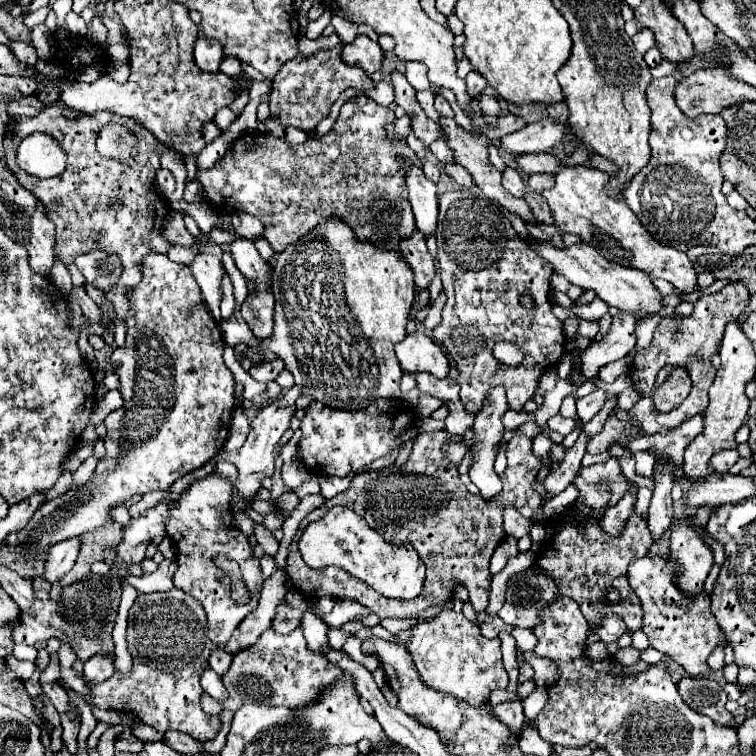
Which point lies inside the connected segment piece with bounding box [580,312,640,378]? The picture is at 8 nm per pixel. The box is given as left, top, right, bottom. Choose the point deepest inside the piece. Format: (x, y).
(621, 339)

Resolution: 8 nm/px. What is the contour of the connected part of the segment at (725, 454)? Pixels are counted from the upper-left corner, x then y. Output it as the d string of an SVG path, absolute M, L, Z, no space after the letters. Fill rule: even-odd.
M737 449L722 450L722 452L718 452L718 454L714 454L714 456L710 458L710 466L712 466L716 472L724 474L724 472L728 472L728 470L738 462L738 458L740 458L740 454L738 454Z

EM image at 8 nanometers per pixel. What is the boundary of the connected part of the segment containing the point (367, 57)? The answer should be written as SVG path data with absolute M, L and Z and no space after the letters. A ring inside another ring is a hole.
M356 36L354 42L344 46L344 62L350 66L360 66L366 74L374 74L380 70L384 60L382 48L378 42L370 40L368 36Z

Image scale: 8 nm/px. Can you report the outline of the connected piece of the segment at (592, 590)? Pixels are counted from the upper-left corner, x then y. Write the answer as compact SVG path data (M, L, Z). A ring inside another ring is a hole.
M570 508L566 518L558 518L552 522L554 522L552 528L556 534L552 537L550 546L537 558L537 563L552 580L556 580L560 594L572 598L580 606L588 624L594 628L602 618L600 614L604 612L604 606L600 604L600 590L606 590L608 586L612 586L620 592L622 600L624 598L632 600L632 604L618 604L614 612L626 622L630 632L640 630L642 628L642 606L626 580L626 570L632 558L646 556L652 546L652 534L648 530L646 518L634 512L628 518L618 538L612 538L610 534L606 534L598 518L580 516L578 508ZM578 528L584 528L584 534Z

